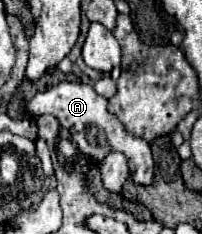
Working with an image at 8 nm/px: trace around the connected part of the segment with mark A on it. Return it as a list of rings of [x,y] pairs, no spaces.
[[[58,83],[56,87],[50,87],[42,93],[36,93],[34,99],[26,103],[28,111],[32,115],[44,115],[50,113],[54,115],[62,127],[66,127],[72,135],[72,141],[78,145],[78,151],[92,157],[96,163],[100,163],[110,151],[124,153],[126,159],[132,163],[130,175],[136,185],[152,185],[154,183],[154,159],[152,159],[152,149],[144,139],[132,137],[126,133],[122,123],[108,113],[106,109],[108,101],[94,91],[94,87],[84,85],[84,83]]]

